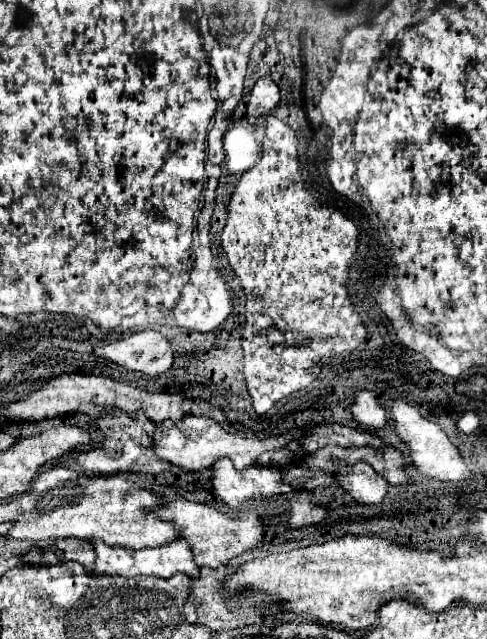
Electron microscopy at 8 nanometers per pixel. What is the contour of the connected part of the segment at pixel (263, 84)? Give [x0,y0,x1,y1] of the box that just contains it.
[246,78,280,124]

